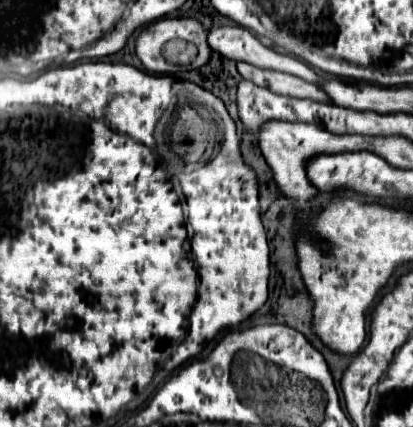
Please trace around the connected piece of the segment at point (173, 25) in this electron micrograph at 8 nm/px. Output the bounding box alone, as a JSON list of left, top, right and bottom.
[135,18,207,74]

